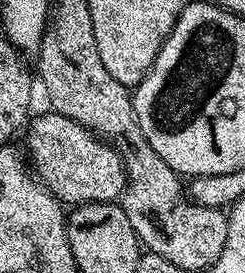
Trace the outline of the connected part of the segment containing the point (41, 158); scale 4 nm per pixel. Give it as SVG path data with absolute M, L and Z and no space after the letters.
M45 113L31 117L24 130L24 150L38 181L63 204L118 202L126 188L122 157L101 138L68 120L68 116Z

